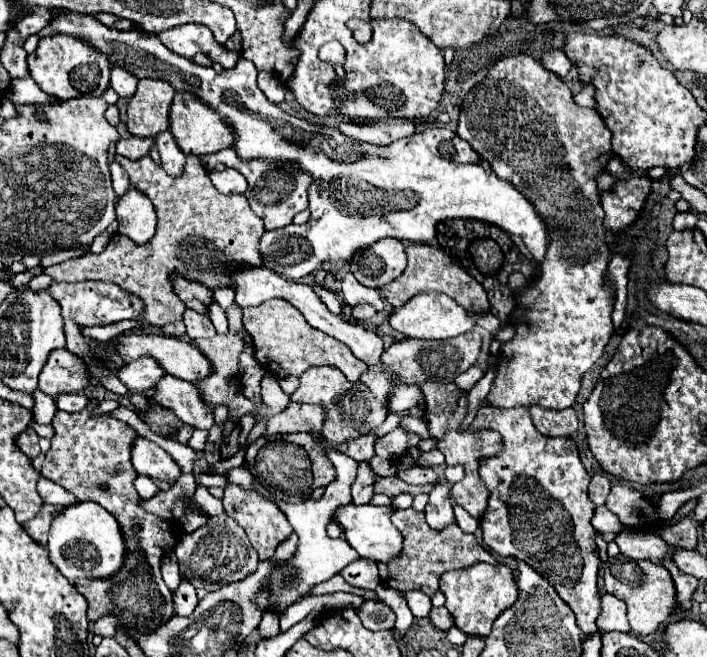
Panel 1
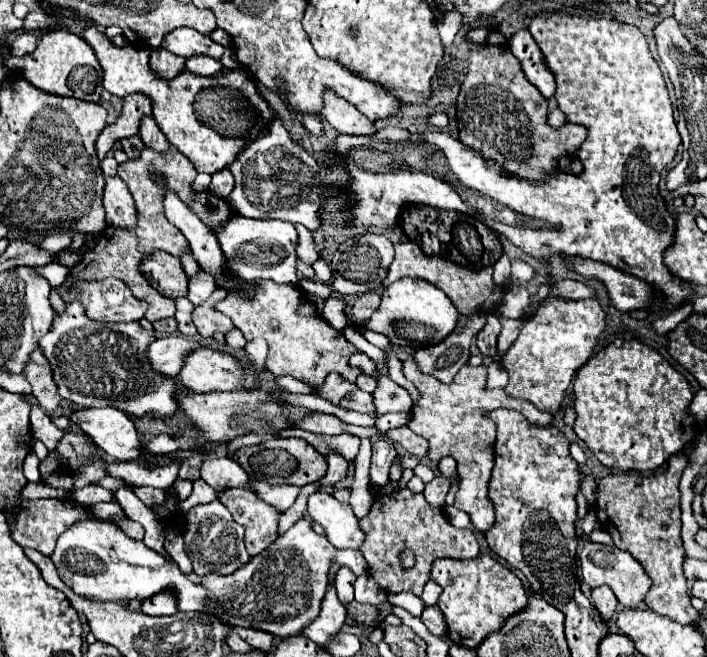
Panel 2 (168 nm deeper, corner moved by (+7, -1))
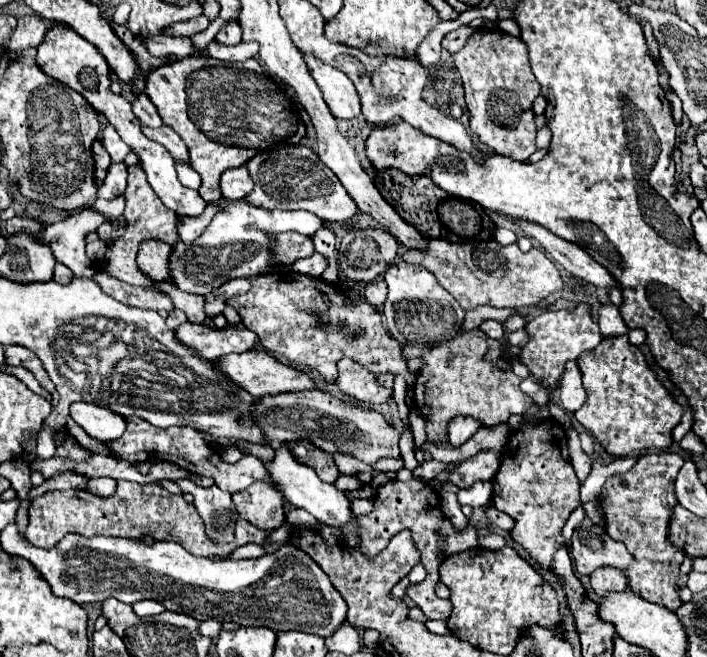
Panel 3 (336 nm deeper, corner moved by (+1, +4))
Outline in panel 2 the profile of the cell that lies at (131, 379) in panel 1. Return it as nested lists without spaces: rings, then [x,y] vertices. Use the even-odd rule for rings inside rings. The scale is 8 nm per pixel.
[[[165,335],[157,339],[153,345],[149,345],[147,355],[153,369],[173,377],[183,369],[185,357],[199,347],[201,343],[195,339],[189,339],[183,335]]]

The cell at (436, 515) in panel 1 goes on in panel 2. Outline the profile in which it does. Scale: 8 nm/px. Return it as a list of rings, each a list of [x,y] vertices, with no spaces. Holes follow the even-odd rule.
[[[437,475],[431,483],[425,485],[425,499],[431,503],[431,505],[437,505],[437,507],[443,507],[445,505],[445,495],[447,491],[451,489],[451,485],[455,483],[455,479],[449,479],[449,477],[443,477],[443,475]]]

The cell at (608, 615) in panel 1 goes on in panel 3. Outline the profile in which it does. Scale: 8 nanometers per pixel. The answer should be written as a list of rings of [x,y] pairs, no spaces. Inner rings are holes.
[[[613,566],[597,568],[589,578],[597,596],[605,596],[607,592],[623,592],[627,588],[627,578]]]

